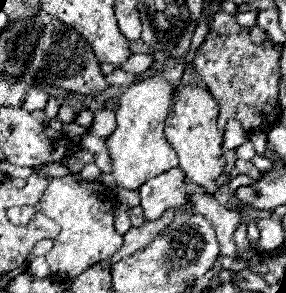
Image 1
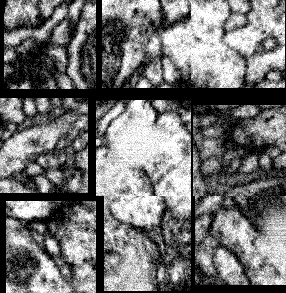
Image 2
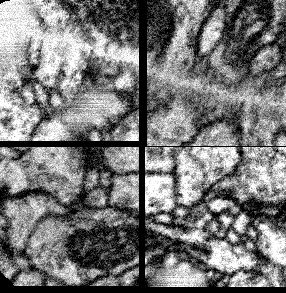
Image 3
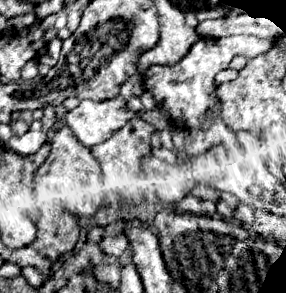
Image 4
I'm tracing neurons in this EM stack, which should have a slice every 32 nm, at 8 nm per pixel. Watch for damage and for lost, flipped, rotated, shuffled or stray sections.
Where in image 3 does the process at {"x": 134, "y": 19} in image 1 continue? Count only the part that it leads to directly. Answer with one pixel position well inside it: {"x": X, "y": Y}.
{"x": 211, "y": 32}

